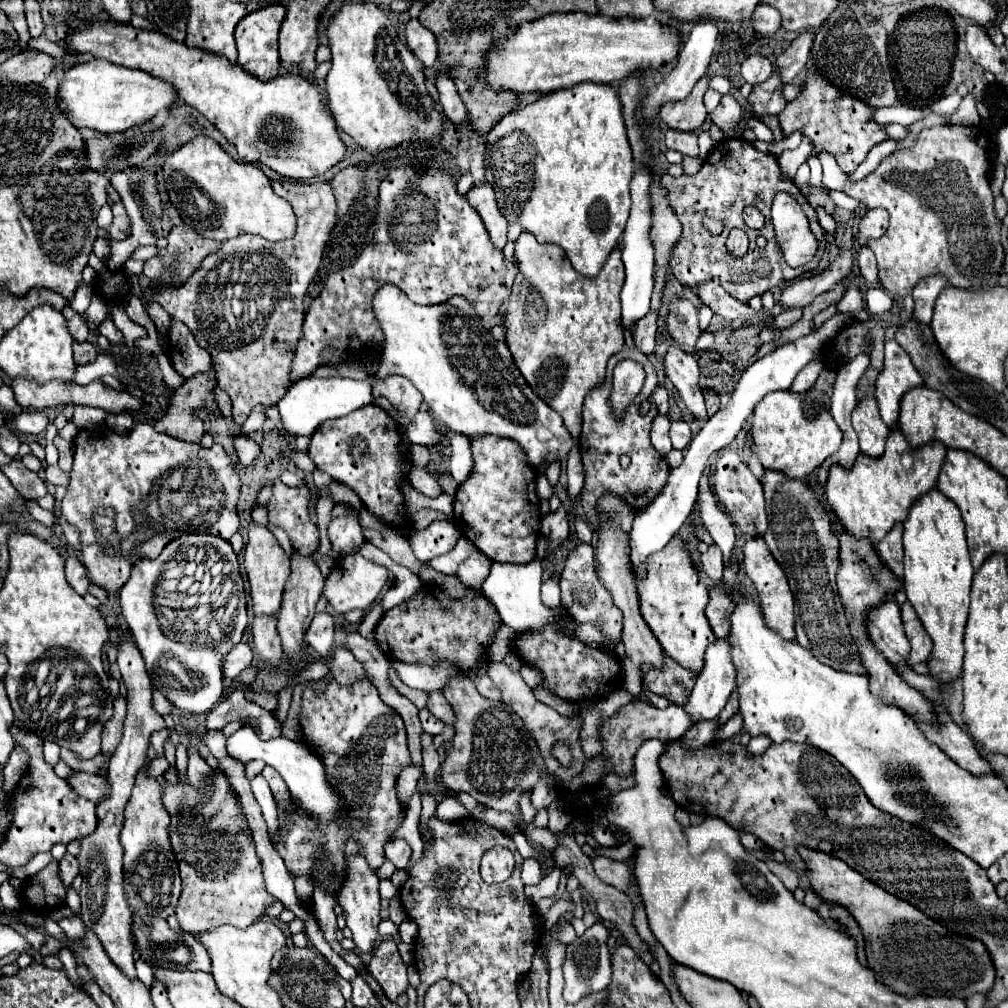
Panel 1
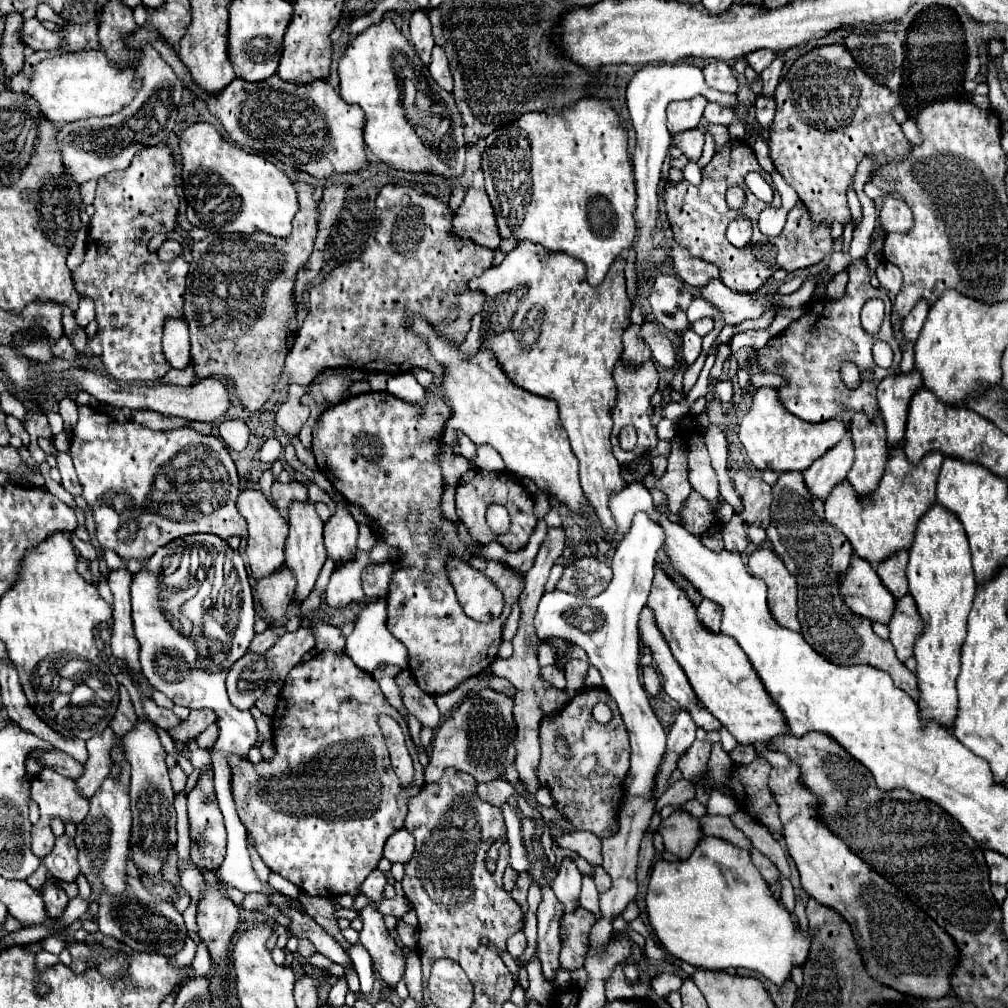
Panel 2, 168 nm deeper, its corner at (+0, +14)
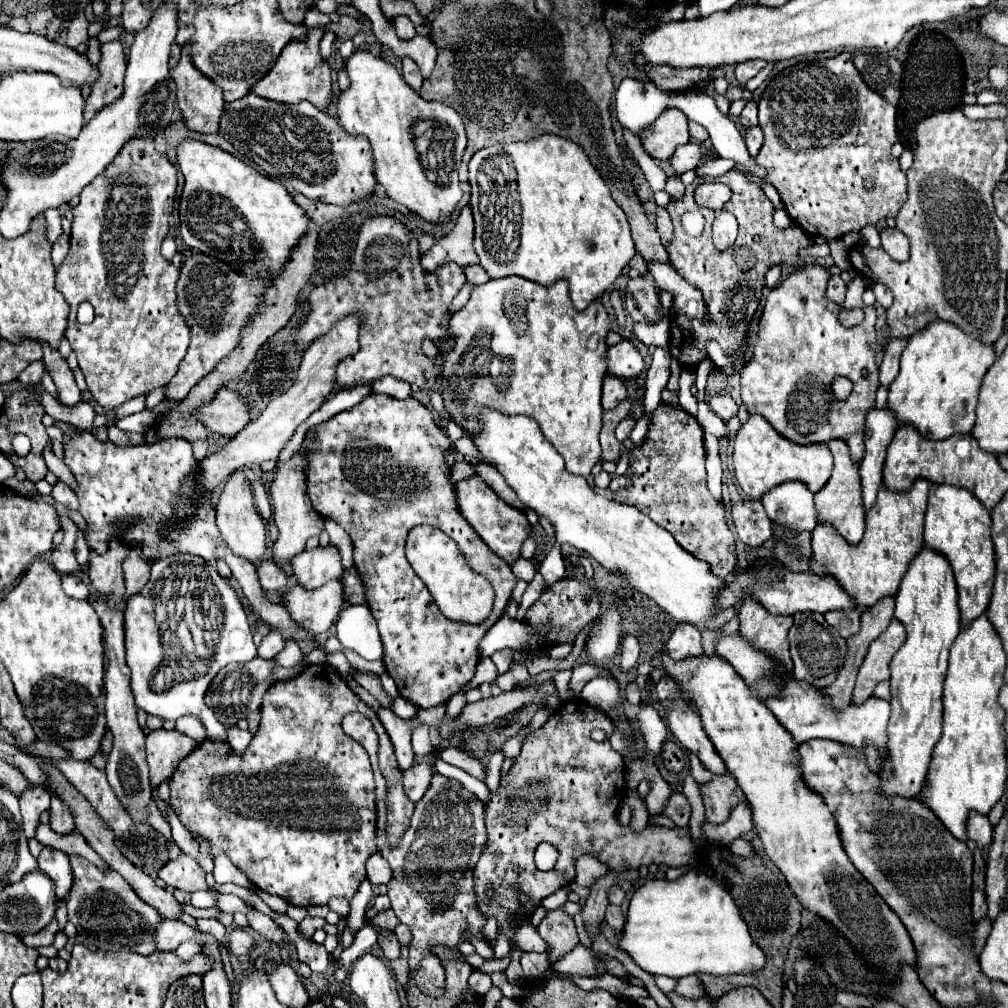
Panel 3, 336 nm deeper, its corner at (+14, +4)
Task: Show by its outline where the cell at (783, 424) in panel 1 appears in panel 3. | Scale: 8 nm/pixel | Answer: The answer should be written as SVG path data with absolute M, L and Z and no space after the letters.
M750 414L734 438L732 452L734 472L740 488L750 498L762 498L762 494L786 480L802 480L812 492L818 492L832 472L832 452L826 444L792 444L784 440L760 414Z

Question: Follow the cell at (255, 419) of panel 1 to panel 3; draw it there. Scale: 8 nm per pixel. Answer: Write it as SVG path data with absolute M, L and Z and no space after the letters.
M372 216L358 232L352 268L344 276L316 286L310 292L310 310L298 328L296 348L308 348L312 340L328 334L338 320L354 314L360 320L360 350L340 360L336 366L336 382L340 386L360 386L394 376L430 392L444 368L444 356L426 356L422 342L430 338L438 346L448 336L448 306L464 282L464 268L452 262L442 264L436 272L424 272L414 232L392 216Z

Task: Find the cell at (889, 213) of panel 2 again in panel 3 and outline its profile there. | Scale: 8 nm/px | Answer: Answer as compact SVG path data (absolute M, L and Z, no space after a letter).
M882 228L880 230L880 238L882 238L882 248L898 262L908 258L908 238L898 230L898 228Z

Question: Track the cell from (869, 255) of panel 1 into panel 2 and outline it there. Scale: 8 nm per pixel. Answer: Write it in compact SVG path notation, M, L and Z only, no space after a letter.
M880 262L880 266L876 268L876 276L882 284L882 288L886 288L892 294L898 294L902 288L902 272L888 262Z

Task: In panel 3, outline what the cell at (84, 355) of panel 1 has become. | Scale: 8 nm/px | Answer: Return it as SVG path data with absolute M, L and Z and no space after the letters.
M36 360L36 362L28 364L28 368L18 376L18 380L20 380L24 386L36 386L36 384L40 384L44 372L46 372L44 362L42 362L42 360Z

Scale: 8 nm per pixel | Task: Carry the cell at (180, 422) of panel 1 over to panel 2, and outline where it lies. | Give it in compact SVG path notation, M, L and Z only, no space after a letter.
M138 410L138 412L134 412L132 420L138 422L140 426L146 426L146 428L152 428L152 430L172 430L172 428L178 428L178 426L186 426L184 418L162 416L162 414L152 412L152 410Z

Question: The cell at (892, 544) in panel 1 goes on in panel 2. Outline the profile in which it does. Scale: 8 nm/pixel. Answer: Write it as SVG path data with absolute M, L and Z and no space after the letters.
M898 552L898 554L894 554L894 558L888 558L886 562L880 562L876 566L876 574L880 576L882 584L888 588L888 592L896 600L900 600L904 594L908 594L906 566L908 566L908 552Z

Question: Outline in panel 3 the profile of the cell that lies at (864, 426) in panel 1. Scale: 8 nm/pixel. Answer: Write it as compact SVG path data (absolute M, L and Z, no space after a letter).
M830 440L828 448L834 454L834 470L828 480L828 484L816 492L816 508L818 508L818 520L830 522L850 544L858 544L864 534L864 502L860 492L860 470L858 462L850 460L848 446L844 440Z

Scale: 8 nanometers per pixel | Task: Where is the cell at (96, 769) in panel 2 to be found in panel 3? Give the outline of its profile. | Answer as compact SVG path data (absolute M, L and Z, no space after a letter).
M52 796L50 828L58 834L70 834L74 828L72 812L68 812L68 808L64 808L64 800L60 800L60 796Z

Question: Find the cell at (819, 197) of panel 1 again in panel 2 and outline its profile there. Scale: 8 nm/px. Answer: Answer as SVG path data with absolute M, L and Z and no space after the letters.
M844 44L814 48L800 56L780 80L774 92L774 102L776 118L772 122L768 140L770 158L782 178L798 192L800 200L806 204L816 222L840 222L842 226L850 222L846 192L848 188L854 188L856 168L866 154L876 158L872 164L872 174L876 174L884 164L902 162L910 156L910 142L892 116L892 110L900 104L900 94L868 78Z

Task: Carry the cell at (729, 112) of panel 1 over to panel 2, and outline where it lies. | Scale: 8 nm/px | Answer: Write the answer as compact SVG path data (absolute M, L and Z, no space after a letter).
M708 104L706 110L704 110L704 118L710 124L724 124L724 126L728 126L730 124L730 118L734 118L734 114L730 114L730 110L722 110L722 106Z

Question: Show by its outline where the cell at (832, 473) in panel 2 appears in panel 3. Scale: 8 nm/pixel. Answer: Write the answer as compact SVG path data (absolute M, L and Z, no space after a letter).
M796 480L768 490L762 496L762 504L768 518L784 528L812 532L818 522L814 492L808 492L808 488L804 488L804 484L796 484Z

